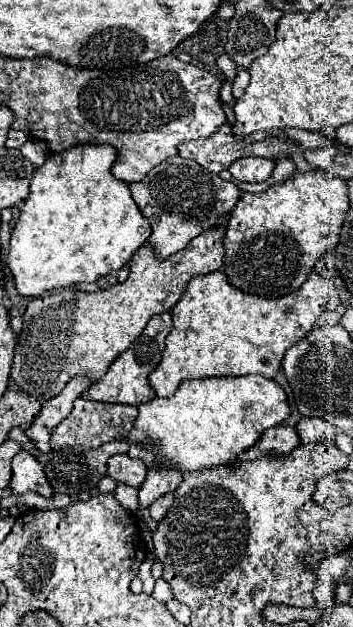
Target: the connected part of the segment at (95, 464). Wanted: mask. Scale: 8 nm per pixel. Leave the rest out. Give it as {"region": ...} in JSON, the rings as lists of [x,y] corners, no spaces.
{"region":[[[113,441],[105,443],[103,447],[97,449],[83,449],[83,447],[61,447],[61,449],[51,449],[49,453],[39,453],[35,447],[29,451],[33,453],[39,463],[43,465],[43,471],[53,487],[55,493],[65,493],[65,495],[79,495],[83,491],[91,491],[97,487],[99,479],[107,475],[107,459],[117,453],[127,453],[129,443],[127,441]]]}

